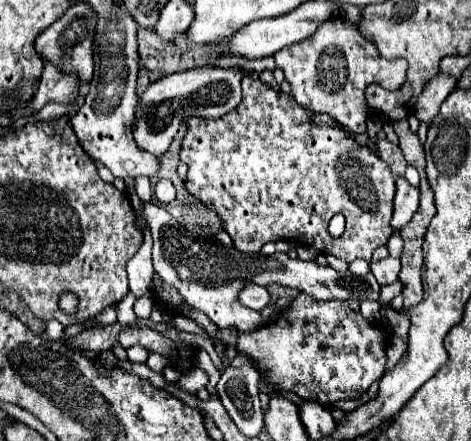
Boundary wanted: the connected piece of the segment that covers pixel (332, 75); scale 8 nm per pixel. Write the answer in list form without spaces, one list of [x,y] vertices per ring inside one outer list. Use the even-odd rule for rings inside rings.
[[[341,16],[321,22],[311,38],[279,50],[273,58],[283,70],[285,80],[291,84],[291,94],[299,106],[311,112],[327,112],[355,134],[365,132],[365,120],[369,114],[365,88],[376,83],[387,90],[397,90],[403,85],[407,70],[403,60],[385,60],[377,46],[359,32],[357,24]]]

